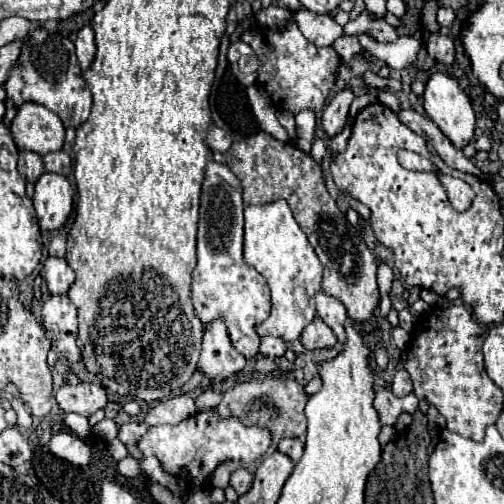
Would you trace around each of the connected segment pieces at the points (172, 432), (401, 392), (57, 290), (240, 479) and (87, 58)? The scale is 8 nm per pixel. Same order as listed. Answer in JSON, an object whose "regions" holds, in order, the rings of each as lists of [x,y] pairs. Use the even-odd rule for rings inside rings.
{"regions":[[[[214,410],[200,412],[196,416],[186,418],[180,424],[162,424],[150,428],[150,432],[140,440],[138,448],[146,456],[156,456],[164,470],[170,474],[180,474],[182,468],[190,472],[188,486],[192,490],[206,490],[210,484],[210,474],[214,468],[226,460],[242,460],[242,462],[254,462],[256,458],[264,456],[270,446],[270,432],[262,430],[258,426],[246,428],[244,424],[236,422],[234,418],[222,420]]],[[[400,368],[400,370],[396,372],[396,376],[394,376],[394,380],[392,380],[392,392],[394,392],[396,396],[406,396],[406,394],[412,392],[410,374],[408,374],[404,368]]],[[[48,258],[44,264],[44,278],[50,294],[66,294],[74,282],[74,270],[64,258]]],[[[236,468],[232,474],[230,474],[230,486],[236,490],[238,496],[246,494],[252,486],[252,474],[246,470],[246,468]]],[[[84,26],[78,32],[78,40],[76,40],[76,56],[78,62],[82,66],[82,70],[86,70],[96,56],[96,42],[94,42],[94,30],[90,26]]]]}

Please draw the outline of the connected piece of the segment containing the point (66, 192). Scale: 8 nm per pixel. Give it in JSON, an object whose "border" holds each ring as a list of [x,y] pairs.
{"border":[[[46,172],[36,182],[36,192],[32,202],[36,208],[38,226],[42,230],[56,232],[64,226],[64,222],[72,212],[74,190],[64,176]]]}

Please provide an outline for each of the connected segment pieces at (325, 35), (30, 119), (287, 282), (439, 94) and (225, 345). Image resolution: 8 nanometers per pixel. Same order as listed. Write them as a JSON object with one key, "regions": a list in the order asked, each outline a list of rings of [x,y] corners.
{"regions":[[[[302,8],[294,14],[294,20],[300,32],[314,46],[332,46],[334,40],[342,36],[342,26],[338,26],[328,14],[316,14],[316,12]]],[[[26,102],[18,108],[10,130],[20,150],[36,152],[40,156],[58,152],[64,144],[64,126],[60,118],[34,102]]],[[[286,200],[246,206],[244,216],[244,260],[268,280],[268,286],[272,290],[270,318],[262,322],[256,330],[260,336],[274,334],[284,338],[286,342],[292,342],[316,316],[314,296],[322,290],[322,264],[314,248],[310,246],[304,230],[294,220]]],[[[436,72],[428,80],[424,110],[458,150],[472,140],[476,114],[470,98],[452,76]]],[[[218,318],[204,332],[202,354],[198,360],[198,372],[210,380],[226,380],[246,366],[246,358],[240,356],[226,332],[224,322]]]]}

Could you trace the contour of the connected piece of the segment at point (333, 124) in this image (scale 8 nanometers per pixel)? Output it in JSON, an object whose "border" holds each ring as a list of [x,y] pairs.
{"border":[[[344,90],[344,92],[338,92],[328,102],[328,106],[320,118],[320,128],[326,132],[328,138],[334,138],[336,134],[340,134],[344,130],[344,124],[348,118],[348,108],[350,108],[352,100],[354,100],[354,94]]]}

